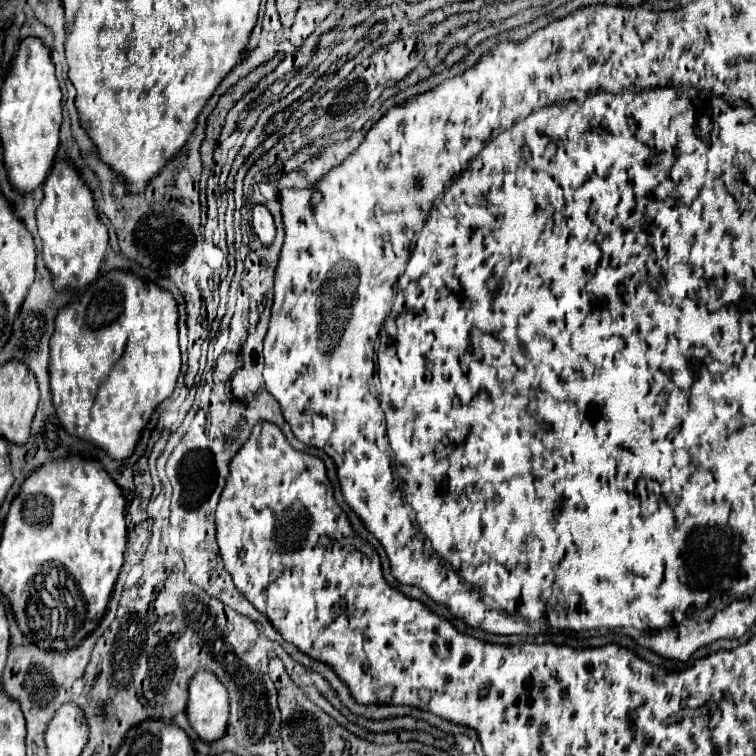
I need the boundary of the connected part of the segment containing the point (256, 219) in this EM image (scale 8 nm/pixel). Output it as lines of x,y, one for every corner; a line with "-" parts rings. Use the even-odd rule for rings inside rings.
256,204
256,206
252,208
252,228
254,228
258,240
260,240
264,246
272,244
274,234
276,234
276,228
274,228
272,214
268,212
266,206

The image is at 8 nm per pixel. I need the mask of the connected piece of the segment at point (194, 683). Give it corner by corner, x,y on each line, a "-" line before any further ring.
198,670
192,676
186,716
204,742
224,736
228,726
228,692
212,672

